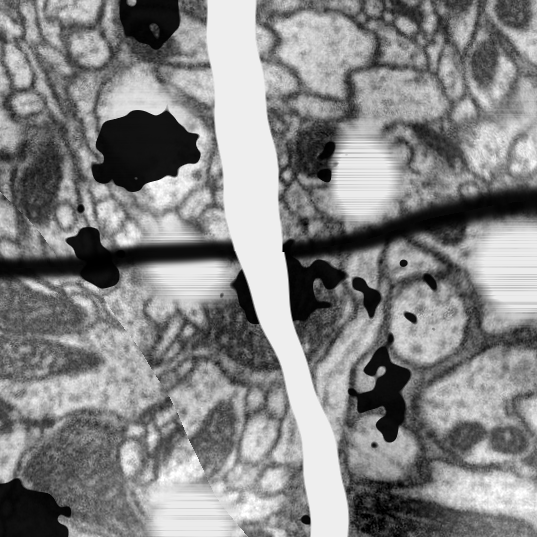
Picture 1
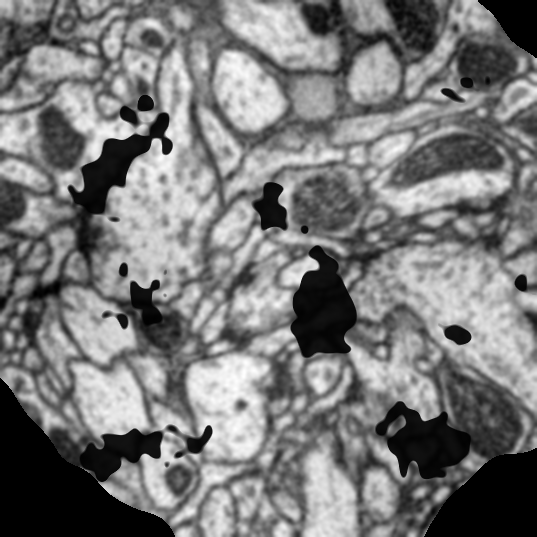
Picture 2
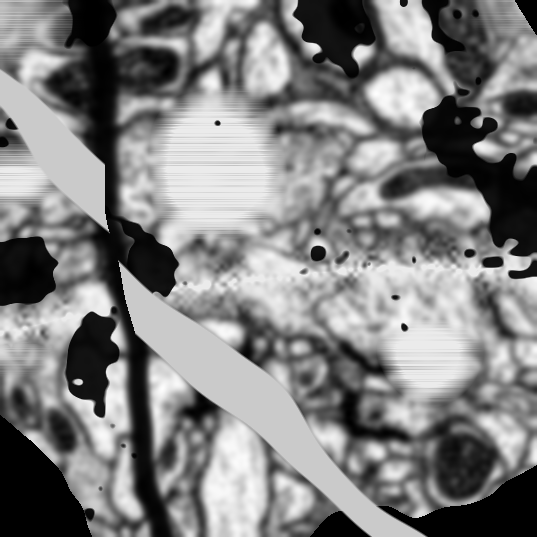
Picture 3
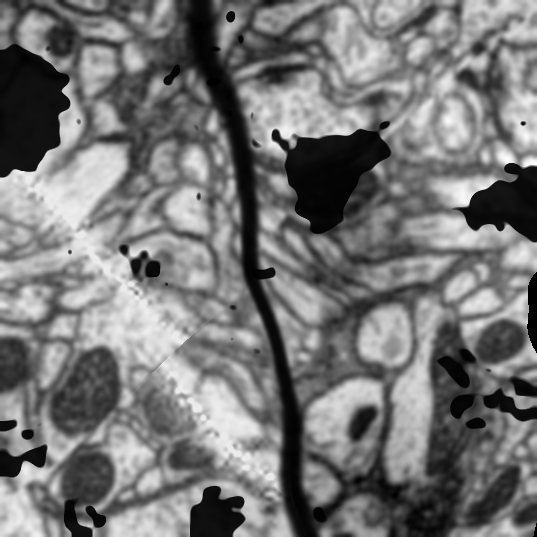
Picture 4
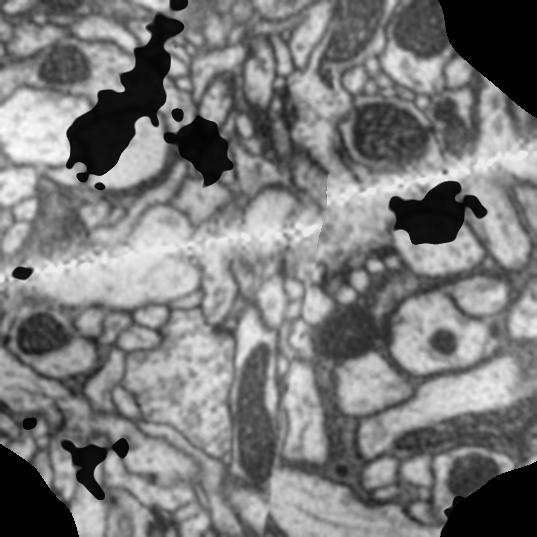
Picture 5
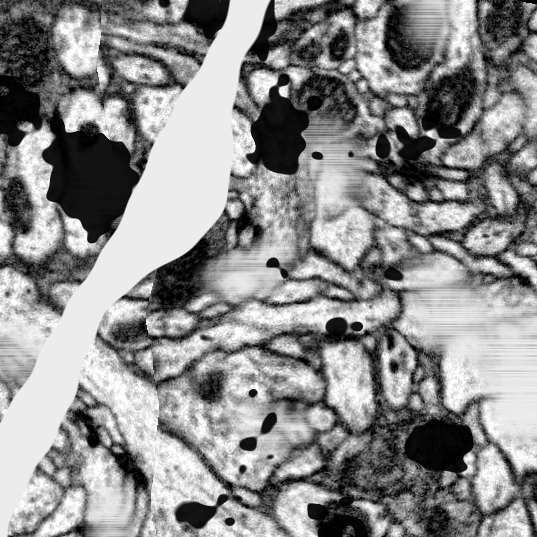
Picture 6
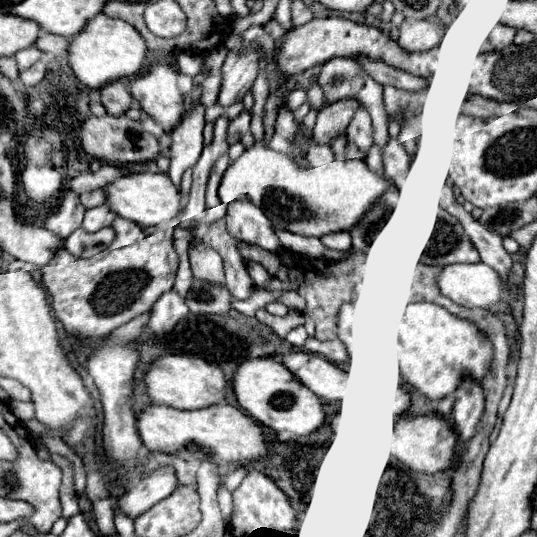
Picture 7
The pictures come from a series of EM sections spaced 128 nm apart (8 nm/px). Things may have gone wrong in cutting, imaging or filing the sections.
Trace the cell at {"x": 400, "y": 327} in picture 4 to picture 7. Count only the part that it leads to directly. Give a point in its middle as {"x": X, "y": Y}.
{"x": 184, "y": 382}

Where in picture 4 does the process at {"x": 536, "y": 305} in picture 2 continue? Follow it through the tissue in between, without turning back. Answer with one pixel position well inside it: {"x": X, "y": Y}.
{"x": 419, "y": 51}

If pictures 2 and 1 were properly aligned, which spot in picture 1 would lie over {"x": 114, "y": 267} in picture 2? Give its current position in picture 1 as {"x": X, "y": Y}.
{"x": 407, "y": 156}

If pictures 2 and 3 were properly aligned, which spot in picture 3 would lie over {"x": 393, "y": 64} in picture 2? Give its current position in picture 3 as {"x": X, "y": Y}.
{"x": 423, "y": 75}

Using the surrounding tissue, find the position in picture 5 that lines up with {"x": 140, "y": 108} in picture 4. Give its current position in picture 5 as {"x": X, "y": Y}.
{"x": 92, "y": 197}

